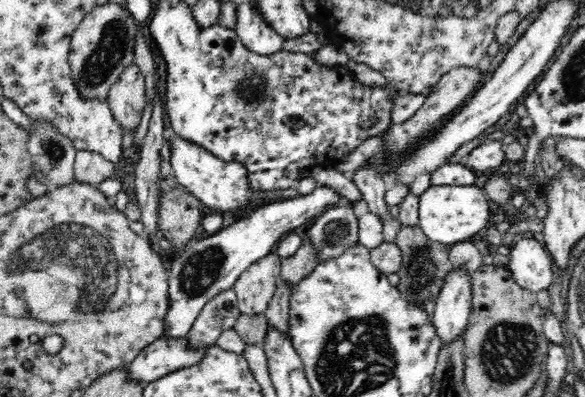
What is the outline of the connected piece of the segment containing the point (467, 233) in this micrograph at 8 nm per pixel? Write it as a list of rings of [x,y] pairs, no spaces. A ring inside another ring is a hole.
[[[432,184],[419,194],[419,228],[429,241],[443,245],[457,245],[481,236],[489,225],[489,198],[484,189],[475,186]]]

